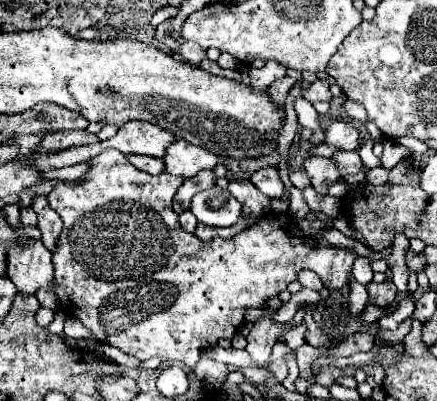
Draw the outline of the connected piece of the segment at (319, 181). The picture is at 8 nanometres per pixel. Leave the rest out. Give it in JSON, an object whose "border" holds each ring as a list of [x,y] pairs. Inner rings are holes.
{"border":[[[311,156],[311,158],[305,160],[303,168],[305,168],[305,172],[311,176],[313,188],[315,188],[317,194],[321,194],[321,196],[327,194],[327,186],[335,184],[335,182],[341,178],[339,168],[337,168],[335,160],[331,160],[331,158]]]}

